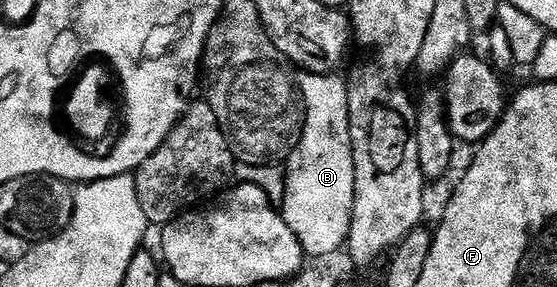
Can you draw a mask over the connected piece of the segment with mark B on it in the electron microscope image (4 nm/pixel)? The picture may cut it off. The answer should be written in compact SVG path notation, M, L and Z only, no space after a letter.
M300 73L297 85L303 96L303 105L307 119L303 121L303 135L297 148L291 152L285 163L287 169L287 187L283 190L283 219L293 228L308 259L329 252L344 249L351 227L353 200L355 199L355 169L353 168L353 148L351 147L351 129L349 128L349 104L347 103L347 82L339 79L338 73L309 74Z

